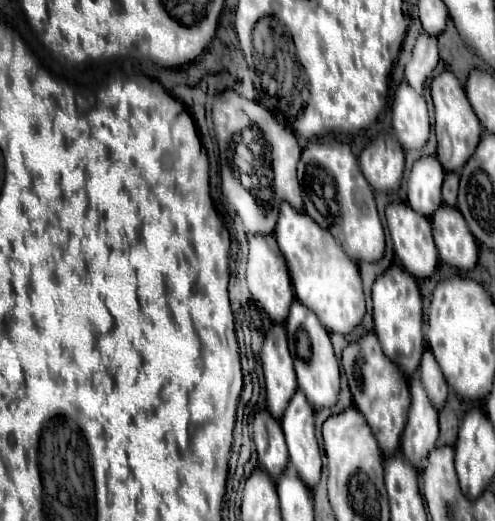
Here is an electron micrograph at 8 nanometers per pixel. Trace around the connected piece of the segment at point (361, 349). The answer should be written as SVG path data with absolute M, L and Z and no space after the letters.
M375 332L363 334L357 342L351 342L343 350L343 368L349 380L355 408L363 412L363 416L367 418L383 454L385 456L395 454L401 444L401 430L405 428L411 404L409 382L405 374L401 374L401 370L397 370L397 366L393 366L393 362L385 358L385 352L381 350L381 342Z

